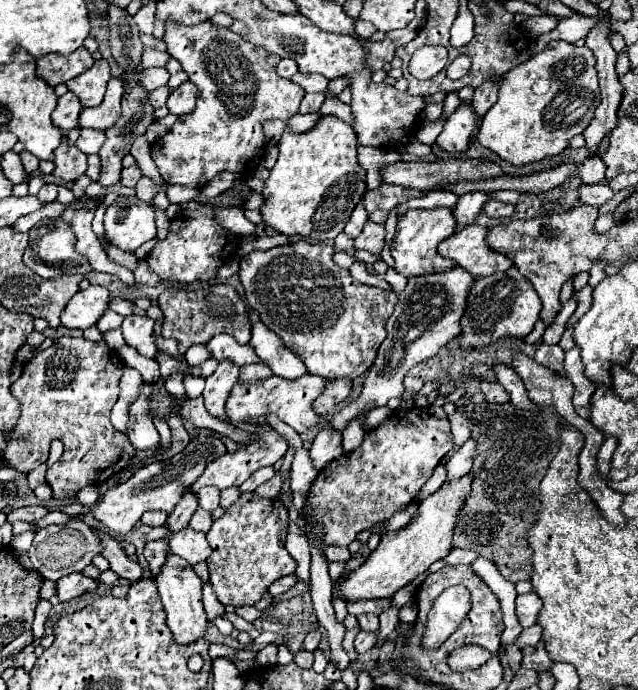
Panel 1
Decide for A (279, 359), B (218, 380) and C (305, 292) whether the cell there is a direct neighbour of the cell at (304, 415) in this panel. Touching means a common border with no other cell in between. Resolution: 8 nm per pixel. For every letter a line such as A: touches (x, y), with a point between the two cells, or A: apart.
A: touches (289, 379)
B: touches (225, 407)
C: touches (316, 375)

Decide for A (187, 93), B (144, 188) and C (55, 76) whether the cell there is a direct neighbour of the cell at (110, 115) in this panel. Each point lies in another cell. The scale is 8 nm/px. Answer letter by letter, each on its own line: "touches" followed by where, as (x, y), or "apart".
A: apart
B: apart
C: apart

